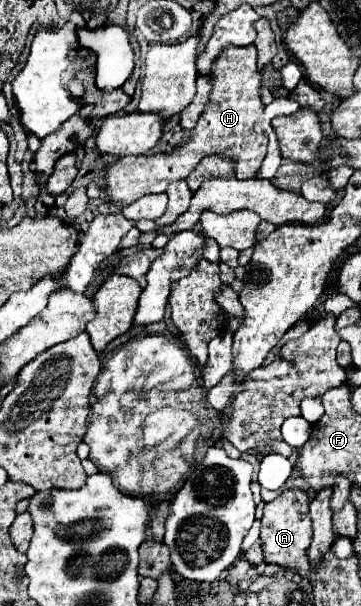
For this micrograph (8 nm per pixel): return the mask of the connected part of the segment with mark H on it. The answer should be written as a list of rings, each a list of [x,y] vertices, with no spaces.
[[[253,45],[247,47],[227,47],[213,63],[213,91],[209,95],[209,105],[201,113],[199,123],[195,125],[191,139],[171,153],[141,155],[141,157],[121,157],[105,167],[105,193],[109,203],[123,207],[141,199],[147,193],[167,191],[167,183],[177,179],[187,179],[187,175],[199,165],[199,161],[209,153],[219,153],[223,157],[235,159],[237,179],[251,179],[257,175],[265,153],[267,153],[267,135],[255,135],[255,123],[263,115],[263,101],[259,95],[261,89],[261,71],[257,69],[257,51]]]

